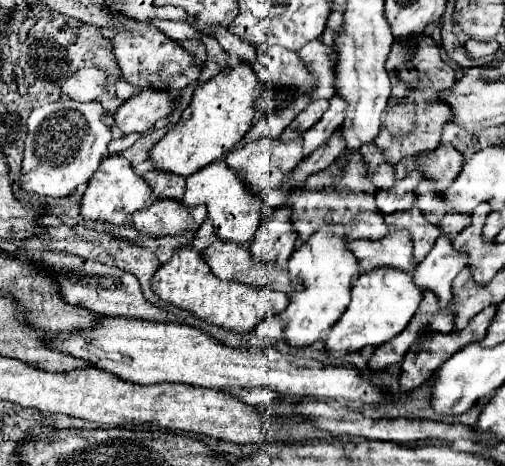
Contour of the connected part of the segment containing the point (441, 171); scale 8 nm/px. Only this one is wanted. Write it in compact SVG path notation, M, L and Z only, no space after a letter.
M439 146L437 150L425 154L425 158L419 158L419 162L411 162L411 158L405 158L405 162L399 162L395 166L395 178L401 180L409 172L419 170L427 180L435 180L435 194L441 194L461 172L463 168L463 156L453 146Z

